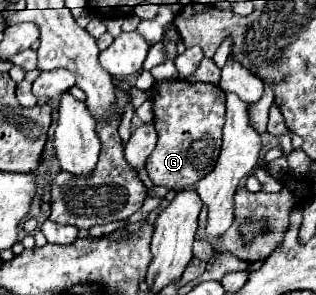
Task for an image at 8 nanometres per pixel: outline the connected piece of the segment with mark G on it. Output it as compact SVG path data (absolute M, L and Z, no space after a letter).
M167 79L155 85L153 95L153 125L159 135L157 147L147 161L147 173L155 185L185 185L167 187L173 191L191 189L199 179L215 167L221 147L221 129L225 119L225 93L211 83L189 83L183 79Z

